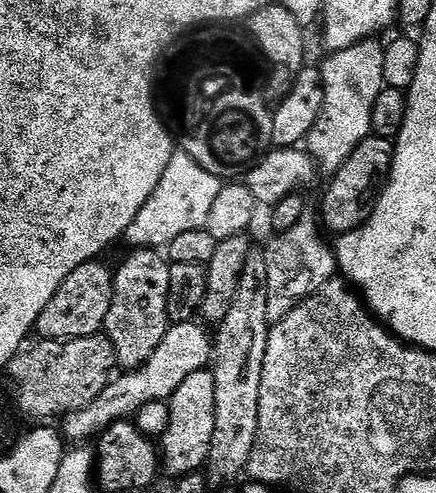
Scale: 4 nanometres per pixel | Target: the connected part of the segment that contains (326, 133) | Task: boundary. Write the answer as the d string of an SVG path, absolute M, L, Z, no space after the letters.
M377 37L368 38L350 48L331 51L328 58L319 65L320 75L323 80L323 106L319 118L310 130L304 141L306 152L311 155L316 163L316 169L321 177L331 178L353 154L354 148L368 138L372 131L374 101L386 88L383 78L385 45Z

